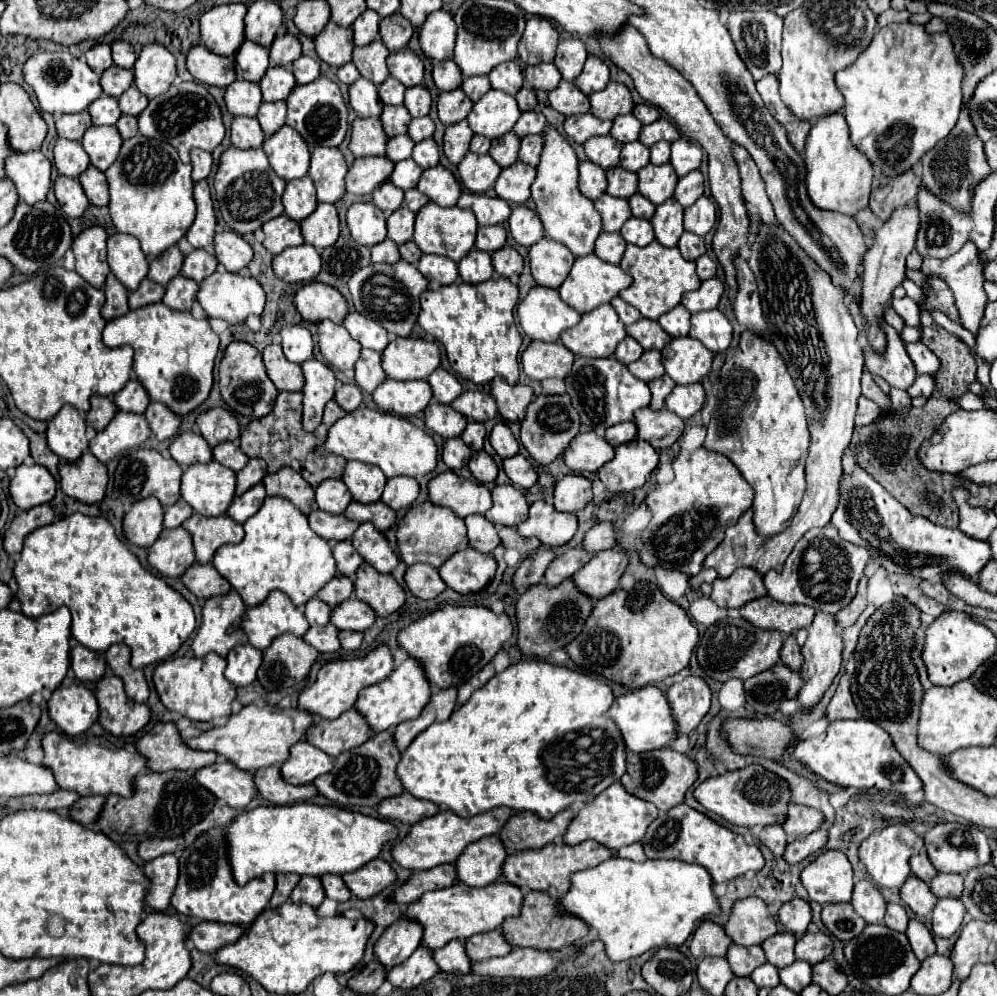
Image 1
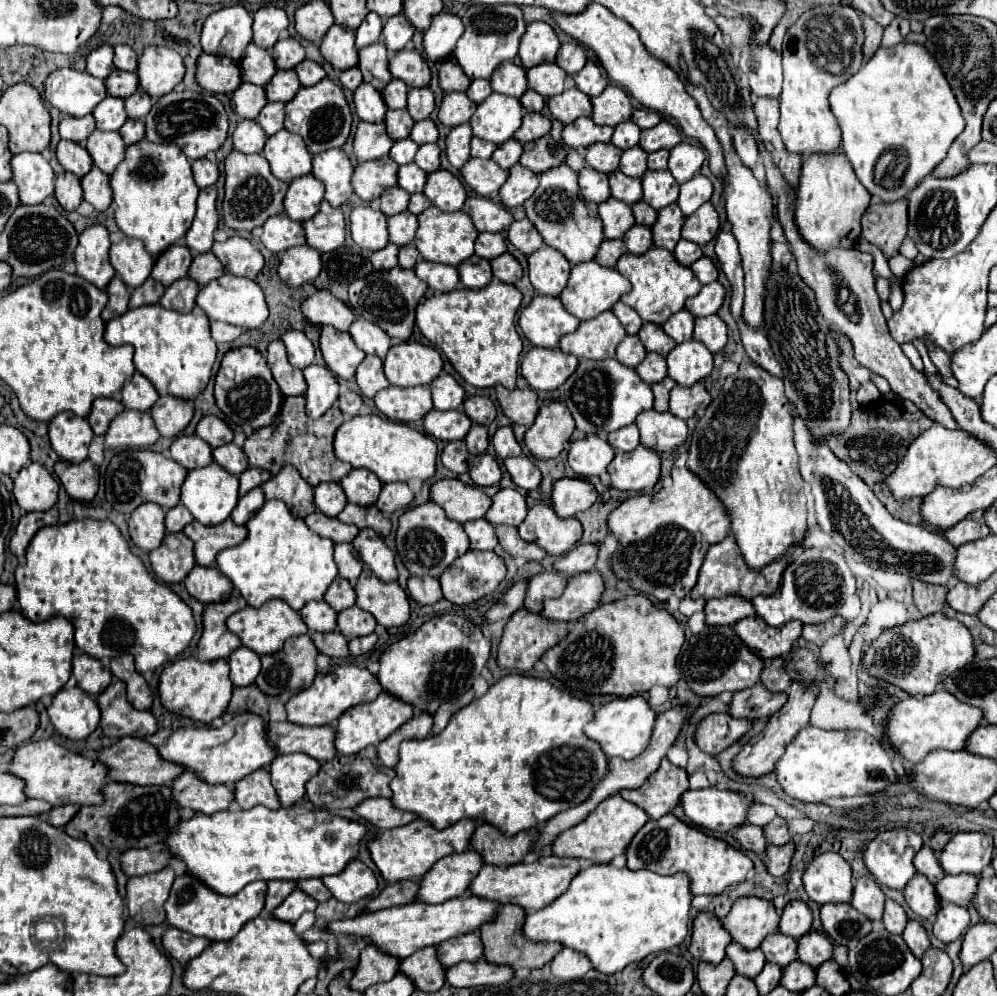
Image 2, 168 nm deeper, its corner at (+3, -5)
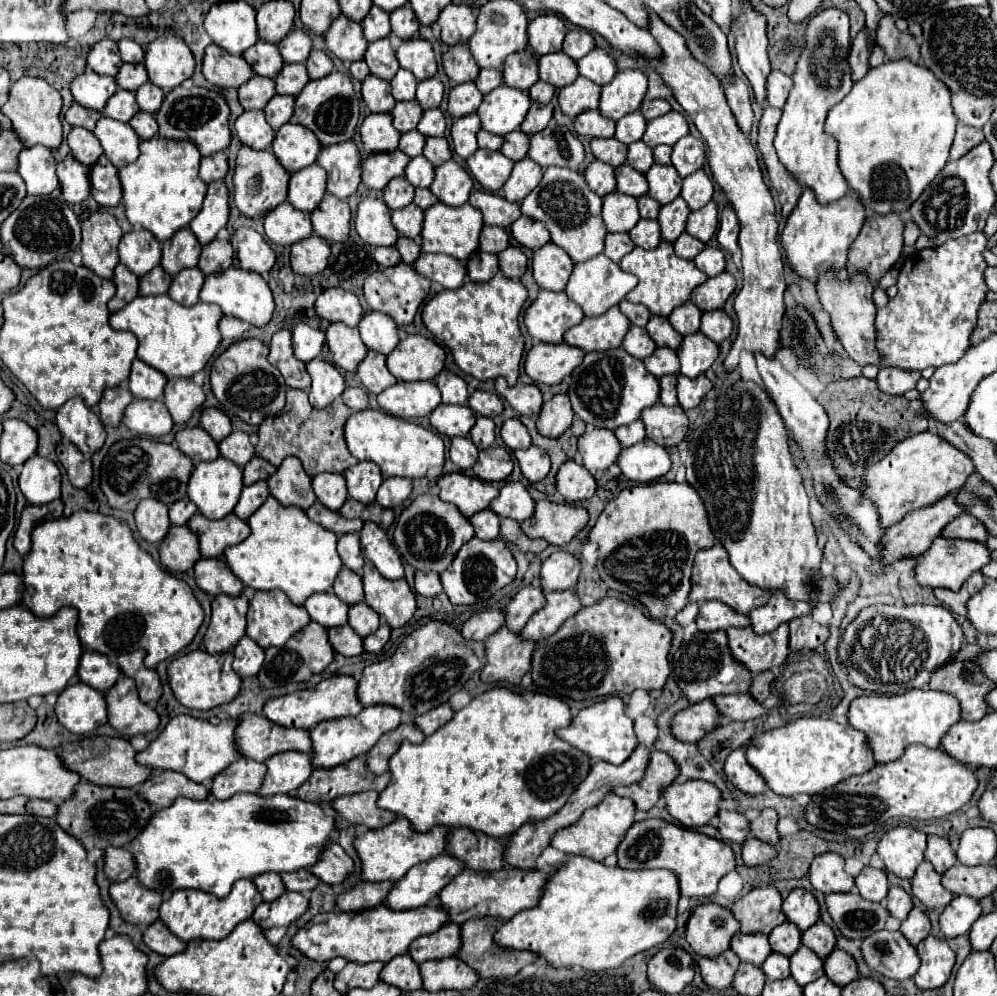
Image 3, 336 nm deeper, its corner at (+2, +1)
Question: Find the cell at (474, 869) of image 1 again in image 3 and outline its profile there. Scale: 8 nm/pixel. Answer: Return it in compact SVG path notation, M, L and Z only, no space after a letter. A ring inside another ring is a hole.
M439 855L427 863L419 863L395 883L383 905L401 911L429 905L459 871L463 871L463 863L451 855Z

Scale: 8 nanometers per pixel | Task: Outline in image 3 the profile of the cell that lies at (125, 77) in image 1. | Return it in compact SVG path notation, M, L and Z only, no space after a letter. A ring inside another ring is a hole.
M139 63L139 65L121 65L119 73L117 73L117 85L121 89L129 89L129 91L137 91L143 83L147 83L147 71L145 71L145 65Z

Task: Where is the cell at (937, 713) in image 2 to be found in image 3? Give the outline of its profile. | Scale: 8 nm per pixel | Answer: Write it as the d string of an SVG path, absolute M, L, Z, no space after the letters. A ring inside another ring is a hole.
M911 689L901 695L863 695L851 701L847 721L853 729L863 731L867 747L877 763L895 761L903 755L903 749L911 743L925 747L939 747L947 729L959 721L959 701L951 695L931 689Z

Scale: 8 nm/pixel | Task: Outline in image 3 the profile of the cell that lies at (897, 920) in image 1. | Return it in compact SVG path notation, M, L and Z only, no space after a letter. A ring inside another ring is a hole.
M889 887L889 893L887 893L887 909L889 913L903 921L905 915L911 911L913 903L911 903L911 895L903 889L903 887Z

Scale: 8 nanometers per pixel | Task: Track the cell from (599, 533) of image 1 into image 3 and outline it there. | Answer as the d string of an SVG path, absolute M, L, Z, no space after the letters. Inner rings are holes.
M557 551L549 559L543 561L539 583L545 593L565 591L565 589L575 587L579 573L581 573L581 563L573 555Z

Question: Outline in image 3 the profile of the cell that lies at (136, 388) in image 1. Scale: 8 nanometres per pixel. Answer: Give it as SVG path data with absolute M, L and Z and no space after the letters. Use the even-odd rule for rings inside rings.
M141 359L133 361L133 369L129 377L129 391L137 399L159 399L163 395L165 383L167 383L167 377L161 371L149 367Z

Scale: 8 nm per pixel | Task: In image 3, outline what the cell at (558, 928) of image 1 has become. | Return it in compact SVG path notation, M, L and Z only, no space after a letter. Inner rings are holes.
M471 919L461 925L461 947L457 951L457 957L465 961L469 967L473 967L479 975L479 979L495 979L495 977L513 977L517 975L525 965L535 963L537 955L527 951L515 951L515 949L501 949L495 945L493 935L499 927L497 919Z

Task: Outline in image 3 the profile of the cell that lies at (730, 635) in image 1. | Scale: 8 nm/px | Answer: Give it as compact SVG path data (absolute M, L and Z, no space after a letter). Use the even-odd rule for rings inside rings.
M697 631L689 641L685 641L673 655L671 675L689 703L699 703L715 695L729 693L747 693L751 685L751 673L731 657L725 631L701 633Z

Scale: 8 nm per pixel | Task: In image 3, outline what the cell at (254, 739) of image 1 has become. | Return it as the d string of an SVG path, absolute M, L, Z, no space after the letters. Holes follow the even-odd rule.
M177 715L167 723L167 727L161 731L161 735L155 741L151 741L151 745L147 749L137 753L135 761L149 769L179 771L195 783L209 785L211 779L219 771L223 771L223 767L231 765L239 757L241 755L235 747L235 721L225 721L225 723L213 725L209 721L195 719L191 715Z

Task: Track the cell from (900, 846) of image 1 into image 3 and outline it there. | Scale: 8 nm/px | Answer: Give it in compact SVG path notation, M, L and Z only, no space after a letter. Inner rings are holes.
M895 827L883 835L877 855L883 859L885 869L901 879L911 879L923 861L927 835L915 827Z

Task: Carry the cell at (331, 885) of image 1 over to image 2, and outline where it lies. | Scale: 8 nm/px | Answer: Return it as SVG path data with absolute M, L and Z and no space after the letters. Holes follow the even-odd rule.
M322 879L298 881L298 889L302 889L304 893L308 893L310 897L314 897L316 901L328 901L328 899L332 899L332 893L326 889L326 885L322 883Z

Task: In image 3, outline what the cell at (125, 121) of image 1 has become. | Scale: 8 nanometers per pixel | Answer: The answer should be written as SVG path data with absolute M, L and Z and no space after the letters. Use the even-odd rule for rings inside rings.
M139 111L131 121L129 125L137 131L137 135L141 139L151 139L157 135L159 131L159 125L155 123L155 115L153 113L145 113L145 111Z

